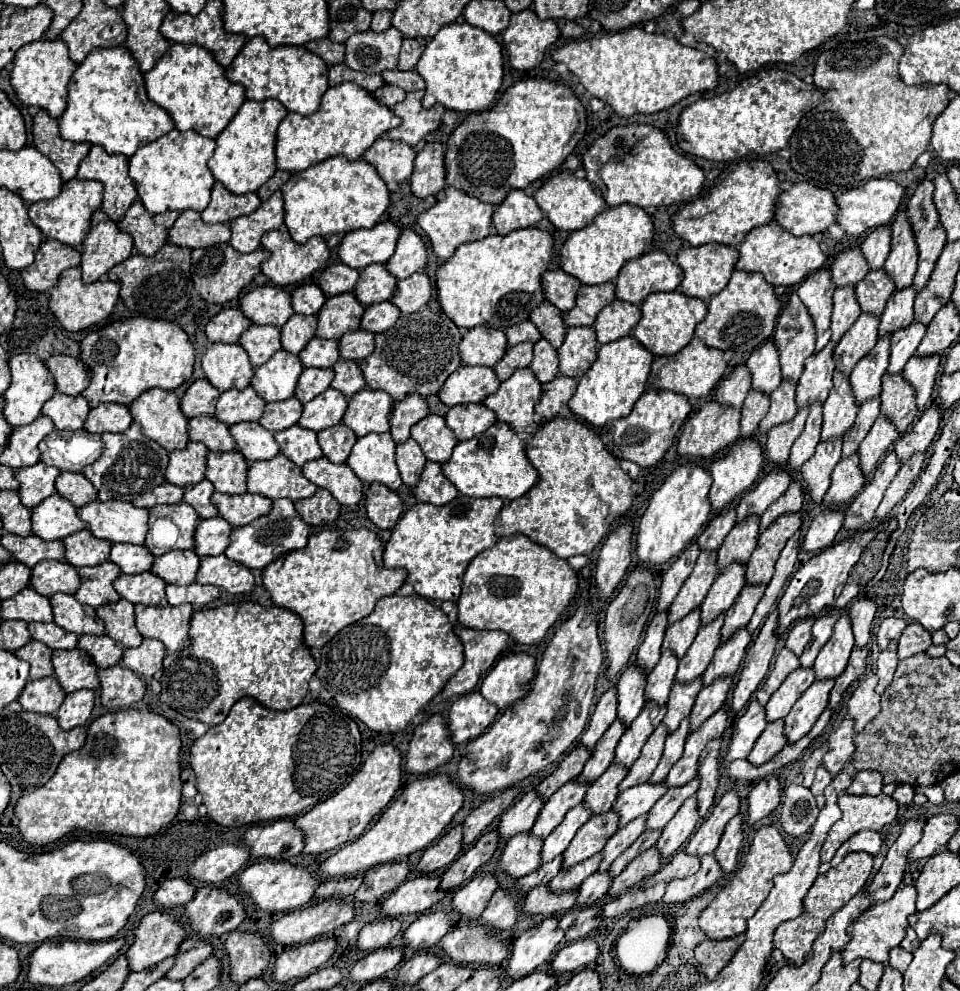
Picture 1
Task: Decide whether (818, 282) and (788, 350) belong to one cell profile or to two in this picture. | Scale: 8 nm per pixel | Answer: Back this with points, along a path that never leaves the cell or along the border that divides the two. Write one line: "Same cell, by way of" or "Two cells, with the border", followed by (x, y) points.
Two cells, with the border (796, 294), (807, 308), (814, 323), (814, 330), (816, 332), (814, 354)

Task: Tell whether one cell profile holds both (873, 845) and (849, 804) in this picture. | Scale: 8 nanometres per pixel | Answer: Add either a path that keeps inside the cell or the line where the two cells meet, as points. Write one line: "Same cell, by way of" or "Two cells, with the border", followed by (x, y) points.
Two cells, with the border (827, 866), (828, 862), (831, 862), (831, 859), (835, 856), (836, 850), (847, 839), (853, 837), (855, 833), (864, 830), (880, 832)

